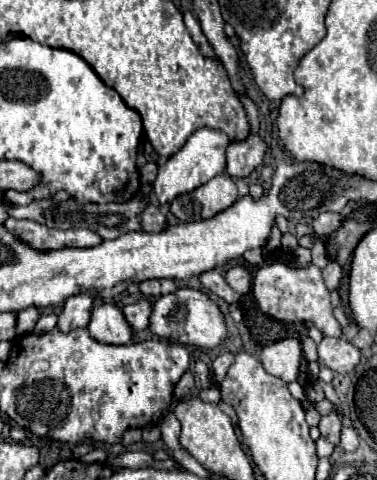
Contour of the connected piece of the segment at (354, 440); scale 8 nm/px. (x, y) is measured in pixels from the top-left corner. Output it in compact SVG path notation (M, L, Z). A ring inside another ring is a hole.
M342 428L342 440L338 444L342 450L356 450L358 448L358 432L354 428Z

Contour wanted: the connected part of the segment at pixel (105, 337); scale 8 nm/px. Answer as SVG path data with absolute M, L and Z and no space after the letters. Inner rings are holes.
M102 304L92 310L92 320L88 324L92 338L102 344L130 344L134 338L132 326L126 322L120 306Z

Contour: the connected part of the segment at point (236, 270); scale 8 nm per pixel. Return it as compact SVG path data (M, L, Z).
M234 266L226 272L226 282L230 284L230 288L234 288L240 294L248 294L250 286L252 286L252 276L244 266Z

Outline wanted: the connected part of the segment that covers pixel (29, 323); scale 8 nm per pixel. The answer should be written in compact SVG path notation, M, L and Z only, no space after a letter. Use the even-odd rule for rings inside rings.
M30 306L30 308L26 308L26 310L20 310L20 312L18 312L18 324L16 324L18 332L20 332L20 334L32 332L34 326L36 326L36 322L38 322L38 318L40 318L40 312L38 312L34 306Z

